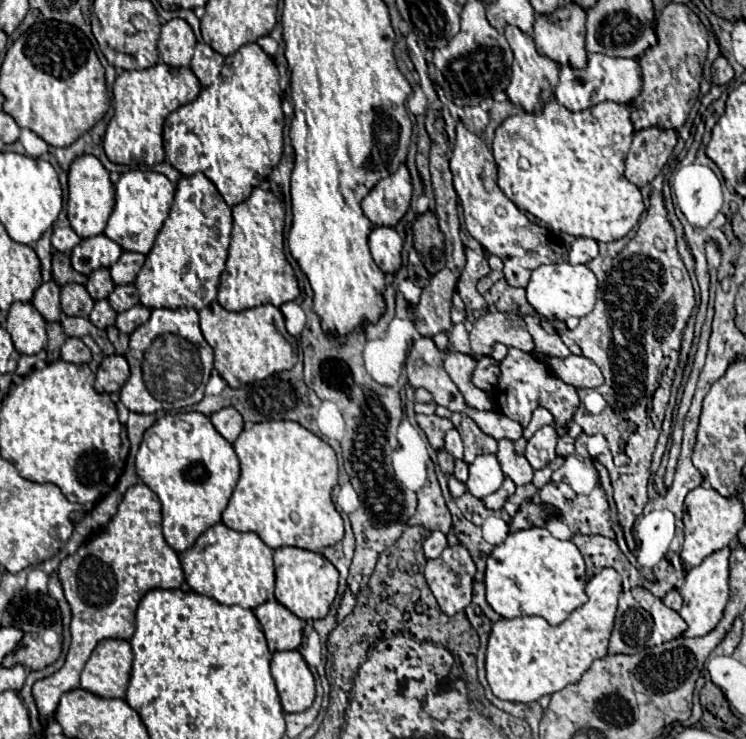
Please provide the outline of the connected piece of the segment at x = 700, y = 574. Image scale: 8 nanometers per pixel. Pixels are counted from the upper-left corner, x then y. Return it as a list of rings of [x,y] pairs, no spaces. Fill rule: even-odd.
[[[724,547],[716,553],[712,553],[710,557],[706,557],[698,567],[688,571],[684,587],[680,591],[680,595],[684,599],[684,605],[680,609],[680,617],[688,625],[688,629],[682,633],[682,637],[708,635],[722,619],[724,607],[728,603],[728,555],[730,555],[730,549]]]

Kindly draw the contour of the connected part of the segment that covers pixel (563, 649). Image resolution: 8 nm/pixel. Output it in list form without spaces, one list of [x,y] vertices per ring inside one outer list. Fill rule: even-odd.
[[[604,569],[586,583],[588,601],[560,625],[550,625],[542,617],[496,621],[486,649],[486,677],[492,693],[498,699],[530,703],[576,683],[592,661],[606,657],[620,591],[622,577],[612,569]]]

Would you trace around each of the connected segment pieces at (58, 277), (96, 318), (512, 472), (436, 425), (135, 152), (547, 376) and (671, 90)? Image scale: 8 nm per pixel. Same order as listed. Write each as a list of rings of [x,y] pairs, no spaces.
[[[54,253],[52,257],[52,279],[56,285],[66,285],[66,283],[80,283],[80,285],[86,285],[88,277],[74,271],[72,265],[70,265],[70,257],[64,255],[64,253]]]
[[[106,299],[96,301],[92,313],[90,313],[90,321],[98,327],[98,329],[108,329],[114,325],[116,321],[116,311],[110,307],[110,303]]]
[[[502,439],[502,441],[498,443],[496,459],[500,459],[502,471],[504,471],[506,475],[510,475],[510,479],[514,481],[516,486],[526,485],[526,483],[532,481],[532,473],[534,473],[534,471],[532,471],[532,467],[530,467],[530,463],[526,461],[526,457],[514,453],[512,441]]]
[[[416,403],[414,409],[416,409],[416,413],[424,413],[424,415],[418,415],[416,417],[418,419],[418,425],[426,433],[432,449],[438,451],[442,447],[442,443],[444,443],[444,433],[454,427],[452,421],[450,419],[442,419],[438,415],[432,415],[434,409],[436,409],[434,403],[428,403],[428,405],[426,403]]]
[[[156,63],[154,67],[148,67],[142,71],[124,71],[122,75],[118,75],[116,83],[114,83],[114,117],[110,119],[106,135],[104,135],[106,157],[112,163],[122,163],[122,165],[130,165],[134,161],[144,161],[148,167],[152,167],[152,165],[162,163],[164,161],[164,139],[162,139],[164,119],[172,111],[182,107],[184,103],[194,101],[198,97],[200,89],[202,87],[200,87],[196,75],[188,67],[174,69],[164,63]]]
[[[508,347],[508,355],[506,359],[500,361],[500,377],[498,377],[498,385],[494,389],[494,399],[498,403],[498,409],[518,421],[522,427],[528,427],[530,423],[530,415],[536,407],[544,407],[554,415],[554,427],[558,437],[568,433],[568,423],[572,421],[578,405],[580,405],[580,397],[576,387],[564,383],[560,377],[556,377],[548,367],[544,367],[544,363],[540,363],[538,359],[534,359],[532,355]]]
[[[668,3],[656,19],[656,29],[660,31],[660,45],[650,47],[642,57],[638,57],[642,69],[642,91],[628,105],[634,131],[642,131],[644,127],[680,129],[699,96],[702,81],[700,61],[706,61],[708,50],[706,27],[686,5]]]

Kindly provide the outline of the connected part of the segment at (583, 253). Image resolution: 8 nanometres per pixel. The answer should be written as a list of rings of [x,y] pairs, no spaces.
[[[578,237],[570,251],[568,251],[568,261],[572,265],[578,265],[578,263],[588,263],[590,259],[594,259],[598,255],[598,245],[594,239],[588,239],[588,237]]]

